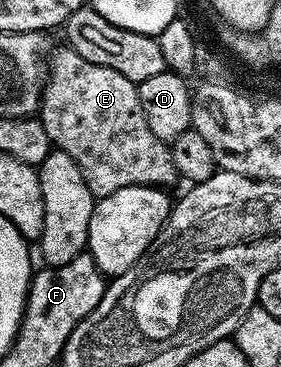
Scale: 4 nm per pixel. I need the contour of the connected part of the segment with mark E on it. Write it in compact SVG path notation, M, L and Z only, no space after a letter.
M62 45L56 51L48 59L48 78L42 89L40 118L51 144L57 150L68 153L72 161L76 161L90 192L95 197L101 197L132 185L170 189L173 183L177 184L179 178L172 165L169 146L160 142L152 134L152 129L148 129L148 121L144 121L144 113L140 110L138 84L128 81L128 77L121 73L116 73L116 69L84 61L84 57L71 51L69 46Z

